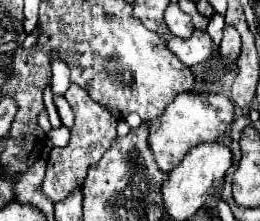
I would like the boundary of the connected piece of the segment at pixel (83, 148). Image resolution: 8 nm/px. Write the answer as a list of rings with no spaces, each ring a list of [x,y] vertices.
[[[70,85],[70,89],[66,91],[66,99],[75,115],[74,125],[70,129],[70,143],[66,147],[54,147],[50,151],[46,177],[42,183],[42,191],[54,203],[66,199],[74,189],[78,189],[84,183],[88,167],[94,165],[104,155],[104,151],[110,147],[110,143],[116,139],[116,125],[118,125],[116,117],[112,117],[108,109],[92,101],[92,97],[88,97],[88,93],[80,89],[78,85]]]

